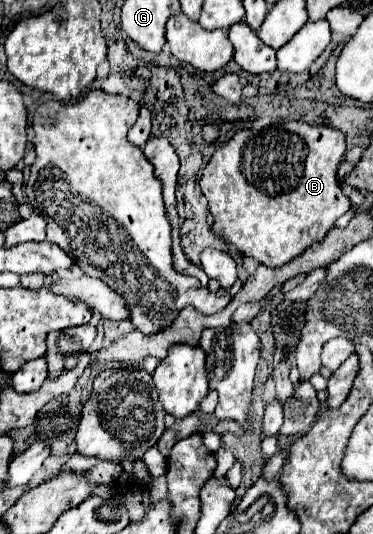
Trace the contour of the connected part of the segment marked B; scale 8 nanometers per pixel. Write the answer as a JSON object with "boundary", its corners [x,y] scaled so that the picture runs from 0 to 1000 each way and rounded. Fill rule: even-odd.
{"boundary":[[[756,225],[702,243],[638,243],[606,273],[568,288],[536,333],[536,356],[558,375],[563,401],[574,404],[574,434],[601,442],[654,479],[670,479],[708,498],[761,498],[831,457],[858,453],[895,416],[938,390],[938,371],[922,363],[901,326],[922,292],[928,255],[885,236]]]}

